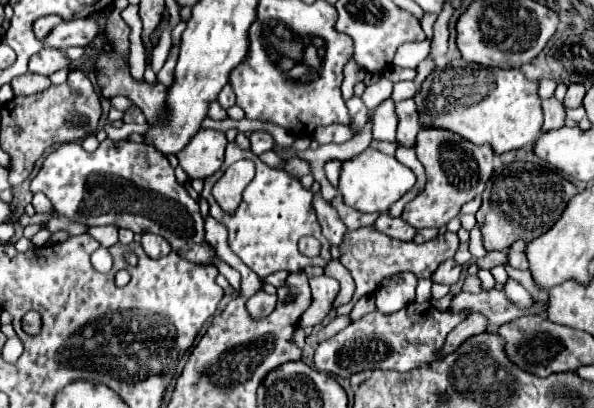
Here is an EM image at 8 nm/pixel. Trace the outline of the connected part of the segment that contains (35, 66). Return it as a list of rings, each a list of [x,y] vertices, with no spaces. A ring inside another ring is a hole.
[[[42,48],[38,54],[34,54],[30,58],[30,72],[34,74],[42,74],[42,76],[50,76],[52,72],[66,68],[68,60],[64,56],[62,50],[50,50],[50,48]]]

